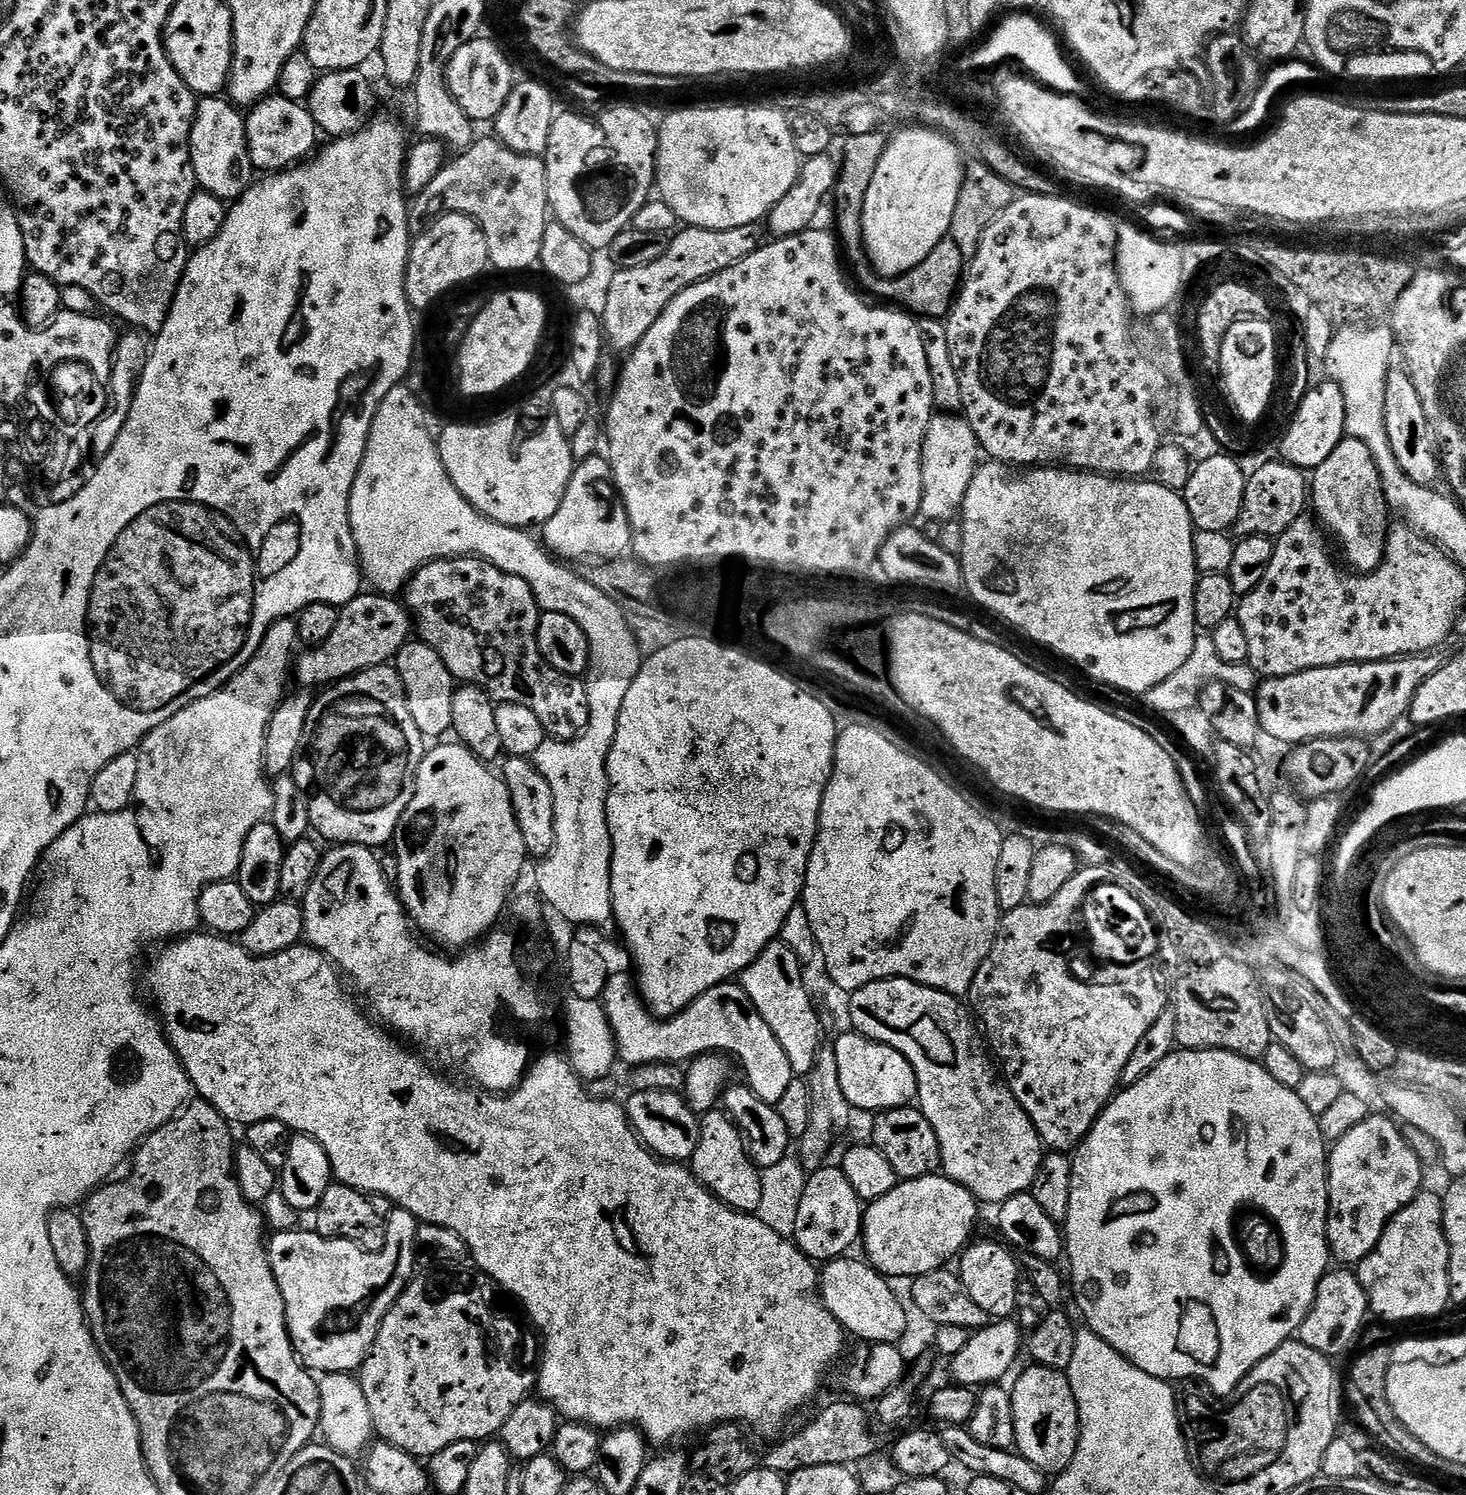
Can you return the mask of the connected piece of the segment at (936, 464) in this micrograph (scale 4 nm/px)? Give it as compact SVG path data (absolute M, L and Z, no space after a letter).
M933 415L922 446L922 506L920 516L942 525L961 515L966 490L978 467L976 435L968 421L956 416Z

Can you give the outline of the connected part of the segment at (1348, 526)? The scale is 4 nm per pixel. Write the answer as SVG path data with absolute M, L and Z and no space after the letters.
M1343 439L1334 452L1311 473L1310 508L1325 533L1335 543L1336 540L1340 543L1339 555L1342 560L1344 555L1343 563L1353 573L1367 574L1382 563L1388 545L1390 509L1384 497L1382 478L1378 474L1374 454L1370 454L1366 442Z

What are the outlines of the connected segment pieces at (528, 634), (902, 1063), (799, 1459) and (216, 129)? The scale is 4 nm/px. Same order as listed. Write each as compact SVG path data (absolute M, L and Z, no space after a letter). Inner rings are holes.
M455 556L452 560L435 560L426 566L422 566L412 575L411 580L404 586L402 593L402 603L408 609L413 621L414 632L423 643L429 644L438 654L438 658L442 658L442 662L446 662L446 670L450 670L453 681L460 684L473 684L479 688L483 688L484 692L496 704L517 704L518 706L526 706L526 710L532 711L538 717L538 722L542 722L545 733L554 740L573 740L574 737L582 735L588 725L590 718L590 706L588 705L588 686L583 679L575 676L567 676L561 672L555 672L549 664L542 658L542 654L538 650L538 622L540 621L541 608L536 604L534 594L530 590L530 586L526 586L526 582L522 582L522 578L518 578L514 574L506 574L502 570L498 570L498 566L494 566L485 560L478 560L475 556Z
M855 1030L841 1032L835 1039L837 1039L834 1041L834 1047L838 1058L838 1079L842 1082L842 1094L846 1094L846 1102L850 1102L852 1109L860 1111L861 1108L864 1112L875 1114L885 1112L888 1108L909 1107L917 1099L916 1075L908 1059L898 1050L880 1044L869 1036L862 1036Z
M846 1402L848 1404L828 1404L805 1428L797 1430L793 1436L776 1444L762 1460L763 1467L781 1474L791 1474L816 1466L855 1466L866 1454L881 1451L882 1444L872 1433L873 1421L863 1403ZM869 1420L869 1421L868 1421Z
M223 95L205 96L197 103L194 126L190 130L190 158L196 183L203 191L225 202L234 202L254 183L244 121L241 109L231 100Z

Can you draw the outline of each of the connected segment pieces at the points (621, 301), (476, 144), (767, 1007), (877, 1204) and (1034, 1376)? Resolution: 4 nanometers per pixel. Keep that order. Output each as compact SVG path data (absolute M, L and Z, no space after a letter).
M747 224L741 228L731 228L730 230L706 230L705 228L684 226L669 239L666 254L662 254L662 258L650 262L650 266L617 270L608 286L608 294L602 301L602 307L604 307L602 323L607 347L612 348L617 354L631 352L638 346L638 342L642 342L642 338L646 338L646 330L650 330L650 326L654 326L654 322L658 322L662 310L666 310L666 306L670 306L670 302L674 298L678 298L678 294L682 294L682 290L702 282L722 270L730 270L730 266L742 262L742 258L750 258L750 254L754 254L754 250L758 250L765 240L766 232L760 224Z
M495 138L473 140L469 148L459 153L457 160L449 159L434 178L430 178L430 186L417 196L411 197L408 206L408 230L413 237L420 236L439 216L445 212L466 214L478 222L488 247L488 262L500 272L524 272L527 268L536 268L542 254L542 234L546 234L546 226L550 223L548 207L548 183L546 182L546 166L538 156L527 156L510 150L504 143Z
M775 940L738 977L740 987L746 990L747 997L770 1028L773 1041L784 1052L789 1071L796 1076L808 1075L816 1064L822 1044L820 1014L812 1004L812 994L802 980L801 972L802 962L794 952L783 941Z
M933 1174L917 1180L900 1180L890 1194L882 1194L882 1198L871 1201L864 1210L864 1227L862 1229L863 1255L881 1276L908 1276L915 1278L922 1274L930 1274L934 1270L945 1267L948 1259L959 1257L966 1245L973 1239L972 1231L976 1228L976 1207L978 1201L966 1186L954 1182L949 1176Z
M1028 1366L1028 1369L1016 1380L1016 1385L1011 1385L1012 1409L1014 1410L1014 1434L1016 1442L1015 1451L1024 1456L1038 1470L1046 1474L1059 1474L1070 1466L1070 1462L1076 1453L1076 1447L1080 1441L1080 1415L1078 1414L1078 1402L1074 1398L1074 1390L1070 1386L1067 1375L1058 1370Z

